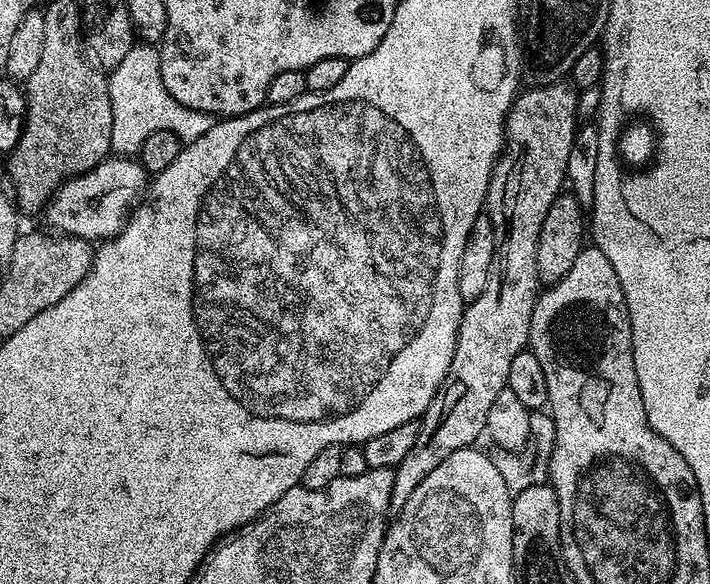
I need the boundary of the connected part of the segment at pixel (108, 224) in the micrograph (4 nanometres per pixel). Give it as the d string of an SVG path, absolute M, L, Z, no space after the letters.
M116 154L98 166L67 180L52 195L42 216L43 219L48 219L47 227L57 233L77 236L89 242L103 242L117 236L126 217L141 199L139 196L143 192L145 195L149 184L150 173L140 165L139 159Z

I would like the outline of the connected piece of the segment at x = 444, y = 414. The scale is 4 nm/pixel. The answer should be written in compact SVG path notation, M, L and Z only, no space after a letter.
M561 82L541 88L525 87L512 101L512 109L504 120L505 145L500 159L492 168L492 177L488 183L486 214L492 220L496 239L494 258L490 262L490 278L486 278L486 290L482 290L482 294L478 294L478 298L465 307L456 335L456 349L450 362L450 370L441 382L436 397L418 421L418 438L410 454L406 454L406 458L402 458L402 462L394 470L389 513L399 514L402 506L406 506L406 498L414 494L418 482L422 482L422 478L426 478L426 474L430 474L434 466L442 466L442 462L446 462L450 454L473 447L477 443L476 439L485 435L486 414L489 413L490 405L508 387L510 362L514 362L514 357L528 348L530 318L534 314L536 297L542 291L536 261L538 234L542 230L542 218L546 218L546 210L550 210L550 202L561 195L566 184L566 162L570 159L570 146L574 146L574 134L578 127L577 95L577 89L571 83Z

